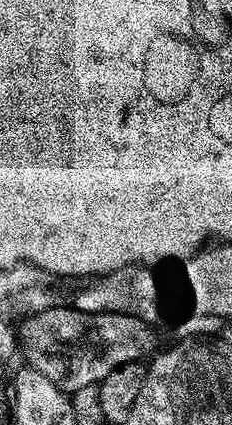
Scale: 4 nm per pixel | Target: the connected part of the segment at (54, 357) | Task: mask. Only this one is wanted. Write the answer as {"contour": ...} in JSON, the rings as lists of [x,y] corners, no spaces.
{"contour":[[[56,304],[22,319],[17,337],[30,369],[41,372],[59,390],[73,392],[77,388],[98,386],[121,364],[140,361],[151,346],[151,330],[147,326],[150,325],[144,319],[132,314],[86,314],[74,305]]]}

